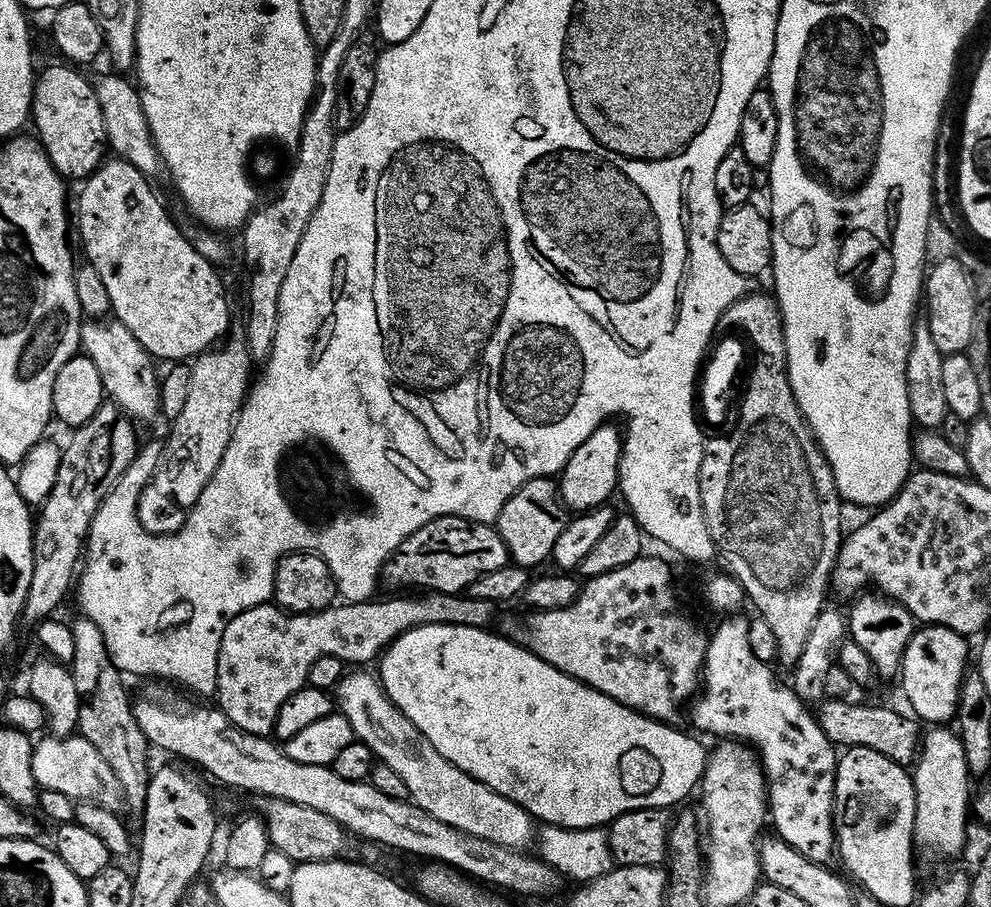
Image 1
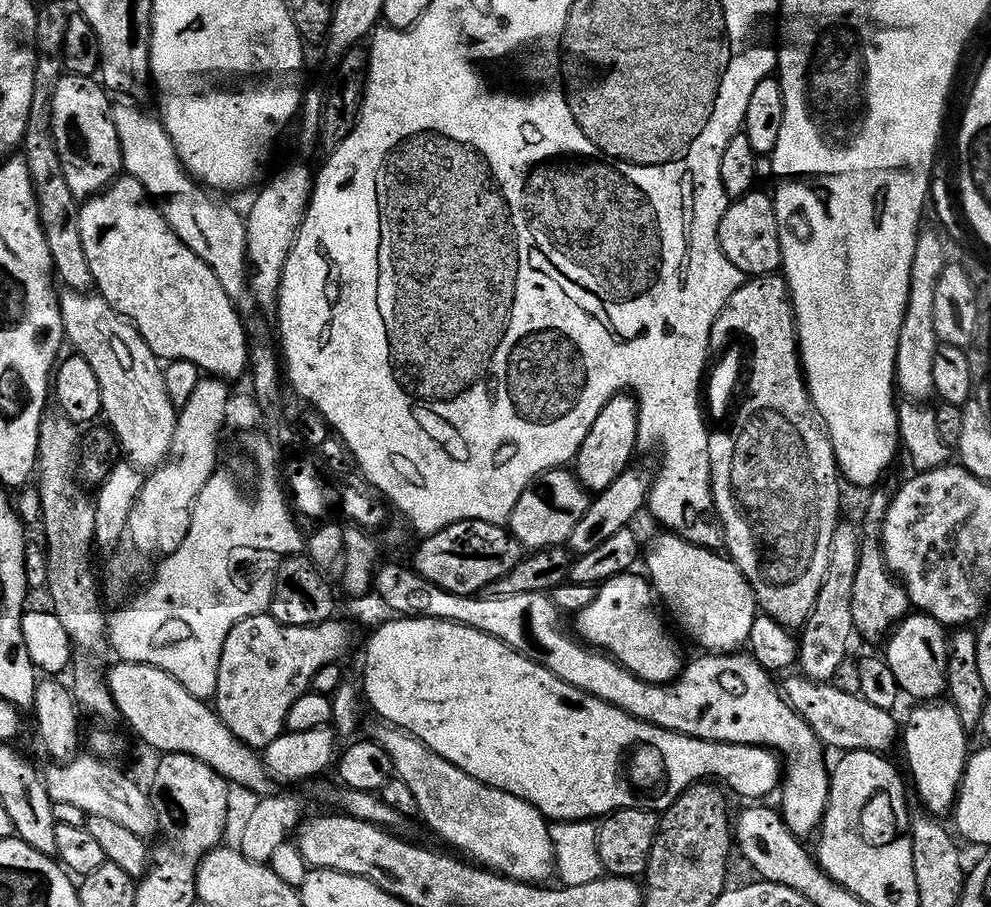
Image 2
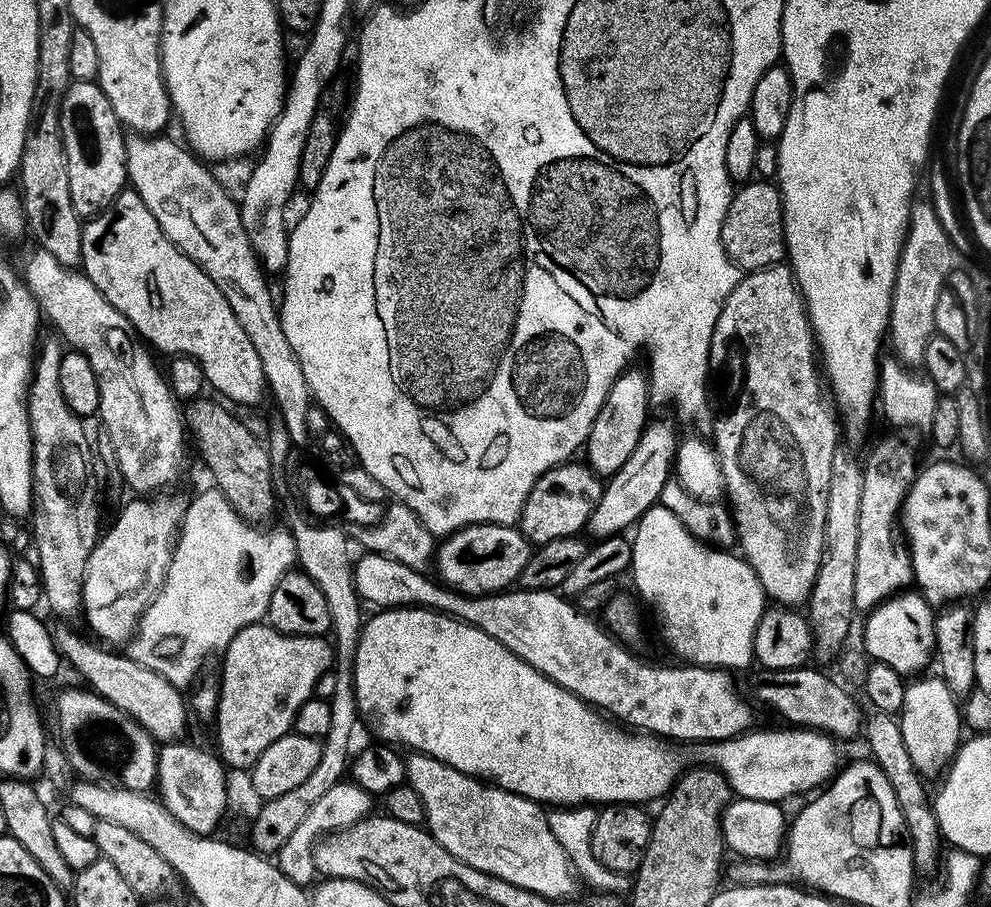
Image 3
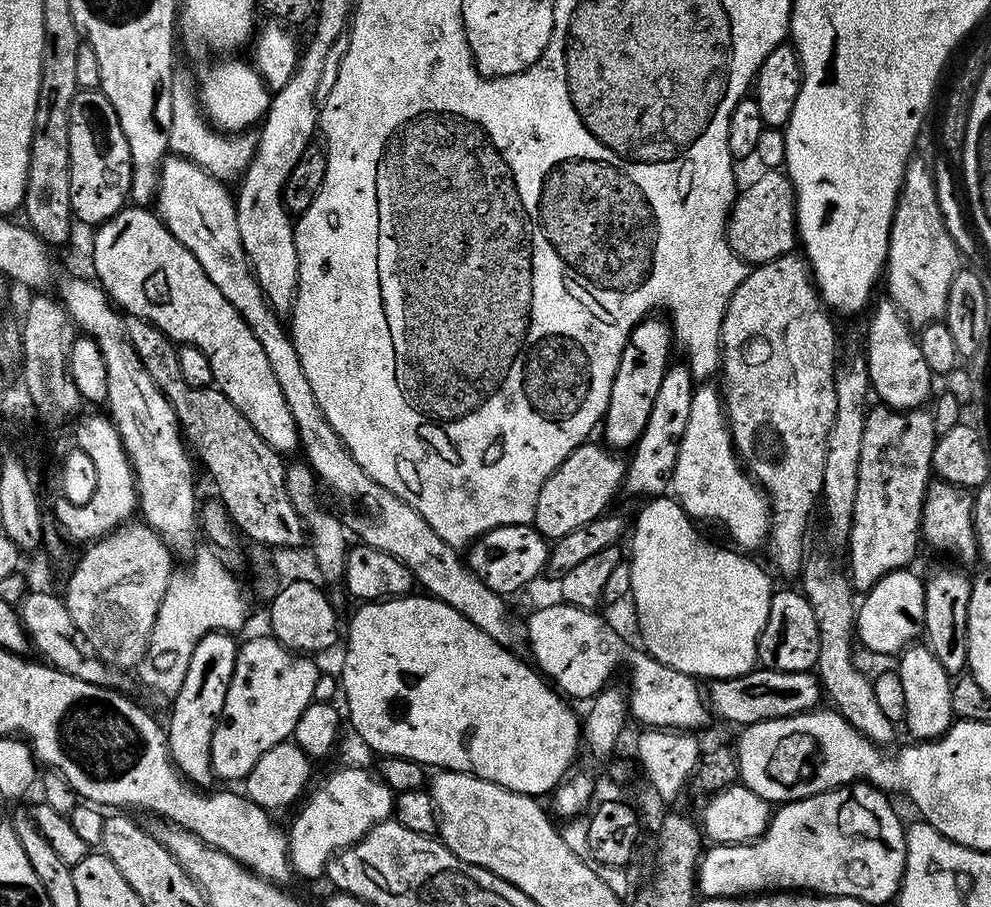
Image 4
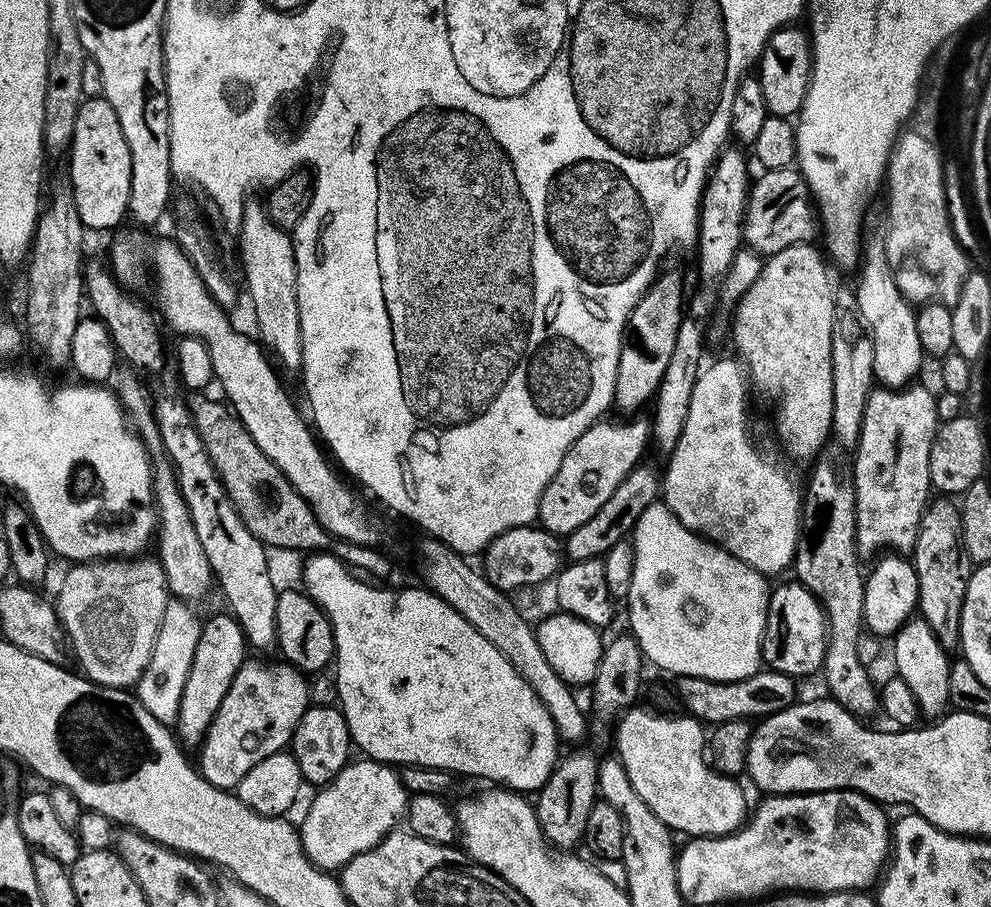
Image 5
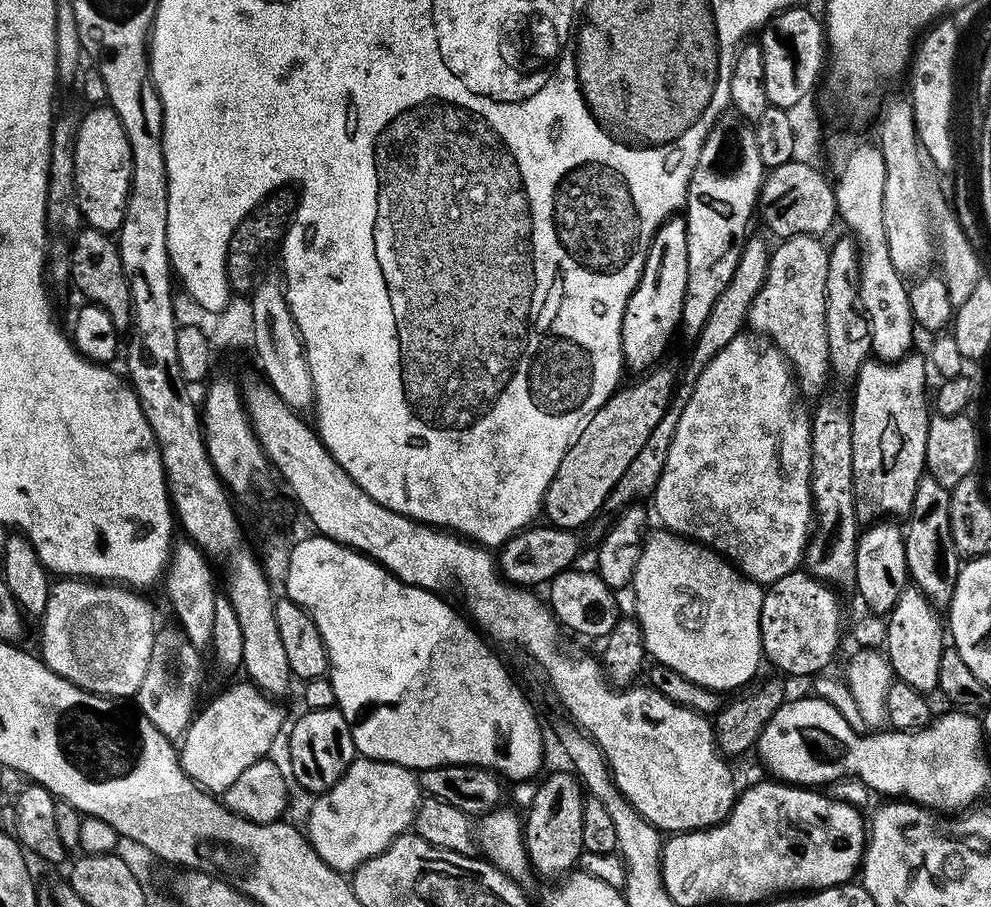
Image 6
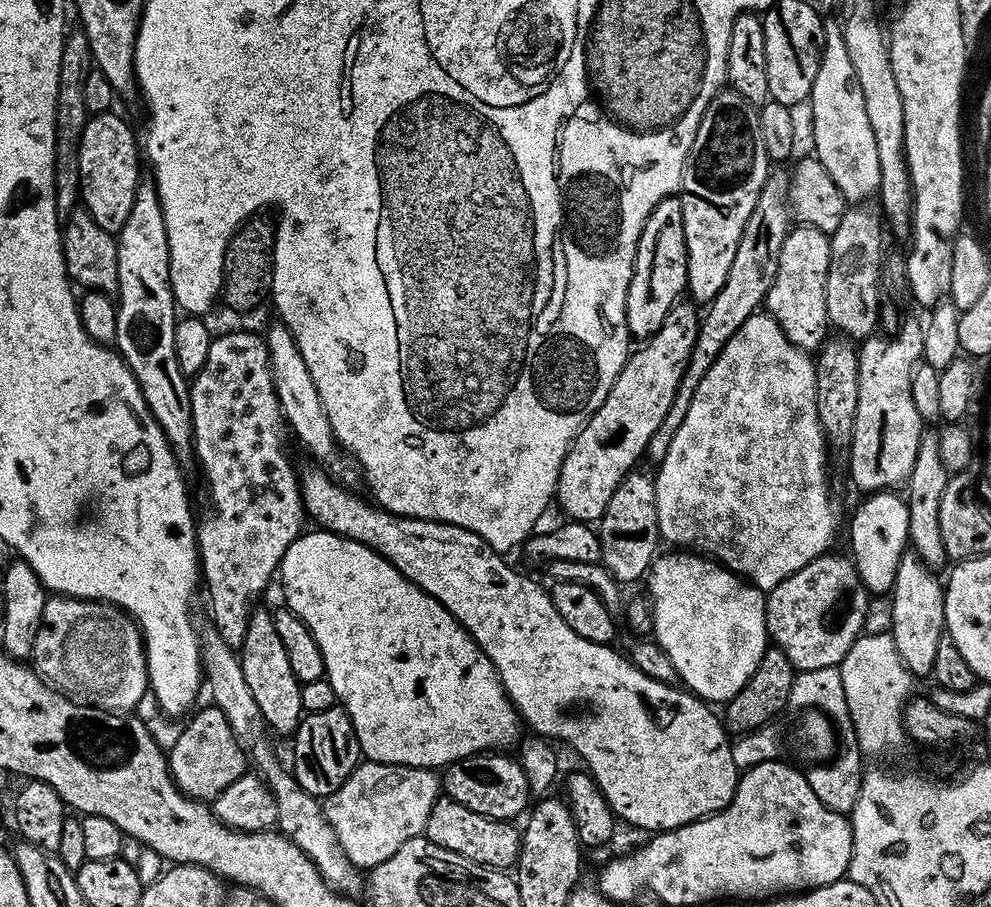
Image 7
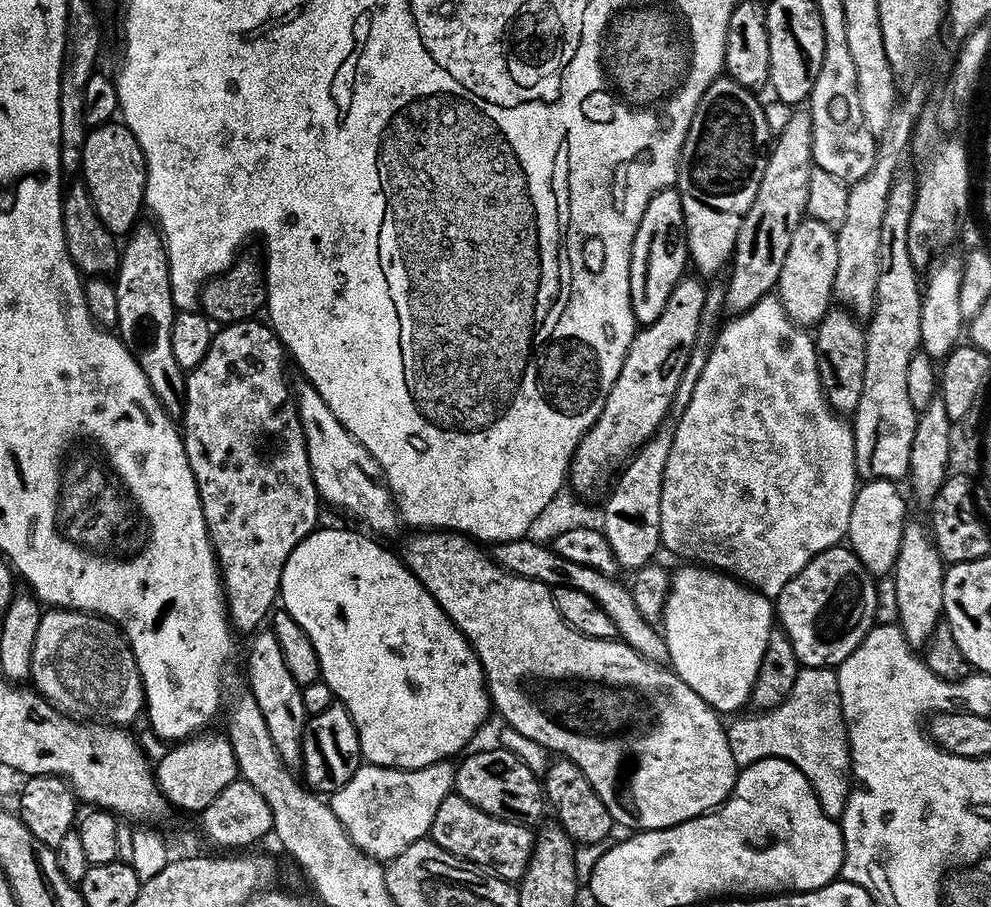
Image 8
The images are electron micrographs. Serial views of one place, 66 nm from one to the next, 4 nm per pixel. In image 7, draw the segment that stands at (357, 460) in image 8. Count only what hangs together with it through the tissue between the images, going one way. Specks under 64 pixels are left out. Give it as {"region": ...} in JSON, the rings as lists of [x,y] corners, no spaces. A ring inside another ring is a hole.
{"region":[[[273,322],[269,326],[268,332],[263,333],[264,341],[268,347],[268,357],[270,358],[270,370],[272,371],[272,381],[276,397],[280,399],[280,410],[284,413],[284,419],[287,427],[296,431],[296,436],[300,439],[300,444],[313,456],[317,465],[323,466],[339,483],[345,486],[352,486],[356,476],[358,480],[358,468],[355,463],[342,451],[339,444],[336,443],[336,435],[326,418],[326,410],[322,406],[322,398],[318,398],[318,386],[314,386],[314,378],[310,378],[310,370],[306,370],[306,362],[294,342],[291,330],[285,324]]]}

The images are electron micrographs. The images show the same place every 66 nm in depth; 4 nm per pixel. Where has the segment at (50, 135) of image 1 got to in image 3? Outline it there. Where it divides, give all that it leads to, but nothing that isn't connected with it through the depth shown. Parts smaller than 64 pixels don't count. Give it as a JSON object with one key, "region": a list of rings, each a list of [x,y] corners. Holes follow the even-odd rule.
{"region":[[[73,80],[68,85],[66,98],[62,98],[60,125],[66,146],[66,174],[70,174],[70,202],[81,218],[97,216],[128,184],[125,129],[96,80]]]}

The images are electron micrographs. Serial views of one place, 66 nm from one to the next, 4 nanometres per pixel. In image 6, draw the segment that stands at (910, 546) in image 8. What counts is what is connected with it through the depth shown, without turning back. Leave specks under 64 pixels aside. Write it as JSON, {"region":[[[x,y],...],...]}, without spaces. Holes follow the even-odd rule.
{"region":[[[915,586],[905,587],[887,617],[886,655],[893,673],[916,692],[935,693],[938,689],[938,662],[946,647],[946,628],[936,617],[931,600]],[[892,615],[892,616],[891,616]],[[945,640],[945,641],[944,641]]]}

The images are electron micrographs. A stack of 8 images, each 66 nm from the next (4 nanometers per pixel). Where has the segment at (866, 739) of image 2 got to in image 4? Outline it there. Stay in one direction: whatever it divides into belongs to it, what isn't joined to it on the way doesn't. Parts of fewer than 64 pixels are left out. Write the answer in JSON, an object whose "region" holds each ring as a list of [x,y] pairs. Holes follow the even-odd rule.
{"region":[[[755,668],[746,675],[709,681],[706,700],[711,711],[738,726],[753,724],[762,720],[793,716],[795,713],[813,711],[822,698],[819,677],[811,672],[774,671]]]}

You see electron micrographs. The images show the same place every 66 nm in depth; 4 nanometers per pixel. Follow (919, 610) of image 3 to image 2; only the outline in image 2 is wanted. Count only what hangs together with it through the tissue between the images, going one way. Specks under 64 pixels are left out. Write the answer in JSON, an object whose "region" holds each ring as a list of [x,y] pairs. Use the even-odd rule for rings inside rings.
{"region":[[[919,610],[905,616],[887,637],[888,645],[882,649],[883,658],[890,670],[894,670],[894,678],[898,678],[900,689],[907,695],[909,692],[913,701],[932,702],[945,695],[948,683],[948,638],[945,625]]]}

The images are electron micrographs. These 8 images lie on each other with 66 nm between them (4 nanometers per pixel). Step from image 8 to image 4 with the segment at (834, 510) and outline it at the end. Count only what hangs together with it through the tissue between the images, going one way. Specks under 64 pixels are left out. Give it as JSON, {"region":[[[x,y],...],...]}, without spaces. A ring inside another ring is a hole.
{"region":[[[700,386],[693,391],[690,402],[690,418],[686,422],[686,434],[682,434],[682,442],[678,450],[676,468],[672,471],[671,491],[675,499],[684,507],[684,511],[692,517],[693,521],[713,520],[721,524],[728,531],[731,543],[740,550],[752,550],[765,543],[768,539],[770,527],[770,501],[762,491],[759,484],[742,467],[736,449],[732,447],[732,434],[728,430],[726,408],[722,403],[722,396],[712,388]]]}

